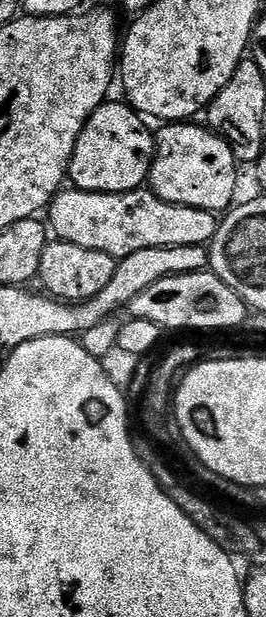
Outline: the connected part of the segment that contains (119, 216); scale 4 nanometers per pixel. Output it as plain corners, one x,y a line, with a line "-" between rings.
63,189
52,199
50,215
49,227
55,239
64,239
84,249
97,249
97,253
109,253
116,261
137,253
137,249
207,245
219,228
216,212
161,201
149,189
125,193

